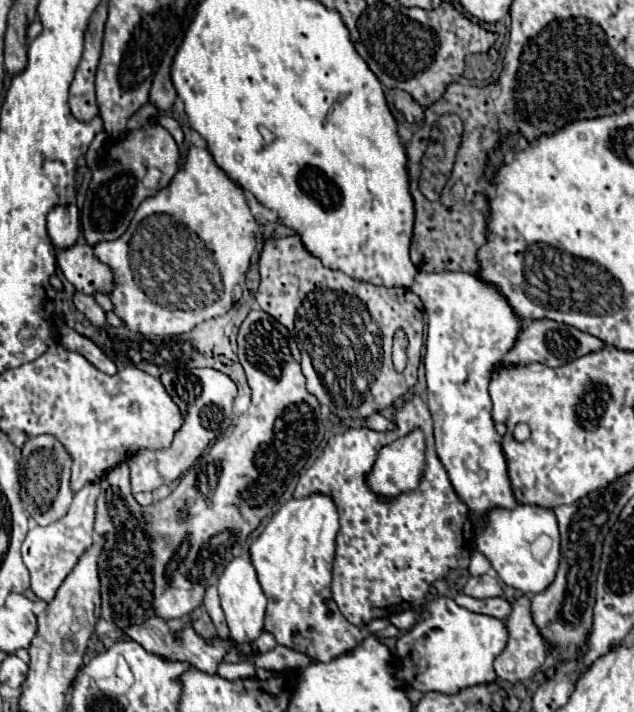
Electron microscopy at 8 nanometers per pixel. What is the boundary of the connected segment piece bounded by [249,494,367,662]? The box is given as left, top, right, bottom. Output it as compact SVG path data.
M315 494L311 498L301 498L301 500L291 498L273 514L263 534L249 546L251 564L255 566L259 584L269 600L265 630L275 636L277 644L295 648L317 662L329 662L335 656L353 650L367 636L365 628L357 628L345 620L335 600L331 598L331 592L327 590L327 586L331 586L331 566L335 558L337 530L339 530L339 514L329 496Z

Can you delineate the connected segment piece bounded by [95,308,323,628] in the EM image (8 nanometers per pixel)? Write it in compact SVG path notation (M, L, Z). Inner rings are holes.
M253 308L239 328L237 344L239 362L245 368L253 398L249 410L239 416L231 436L219 438L211 446L209 454L199 460L197 468L191 468L183 480L179 480L179 486L169 494L169 498L159 500L153 506L140 506L133 497L125 462L111 468L101 480L95 520L95 532L105 536L105 544L99 554L101 616L113 622L117 628L141 624L151 616L169 620L191 614L203 602L207 584L215 584L223 566L231 562L231 558L243 554L241 544L245 544L247 536L261 524L265 516L269 516L291 480L299 474L307 458L323 440L323 430L317 430L319 402L305 388L305 378L299 366L299 348L289 330L261 308ZM201 476L205 478L207 496L199 490Z

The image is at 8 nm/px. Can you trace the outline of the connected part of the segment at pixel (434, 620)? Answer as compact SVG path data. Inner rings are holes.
M447 596L431 600L429 608L429 614L419 620L411 632L407 630L397 640L395 654L397 658L403 658L397 678L421 692L443 694L455 694L475 684L495 682L497 676L493 670L493 660L507 644L505 622L487 614L469 612Z

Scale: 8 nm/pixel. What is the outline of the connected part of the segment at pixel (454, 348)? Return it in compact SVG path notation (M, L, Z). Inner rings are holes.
M419 272L411 286L415 294L423 300L427 310L427 354L425 354L425 380L427 380L427 398L429 410L433 418L435 430L435 450L449 474L449 480L469 508L477 524L485 520L485 516L493 508L515 508L517 500L511 490L511 482L507 476L507 462L501 450L501 436L495 432L491 420L491 398L487 392L493 370L501 364L503 354L515 346L521 326L521 318L515 318L515 310L507 306L507 298L495 290L489 282L483 282L479 276L465 272Z

